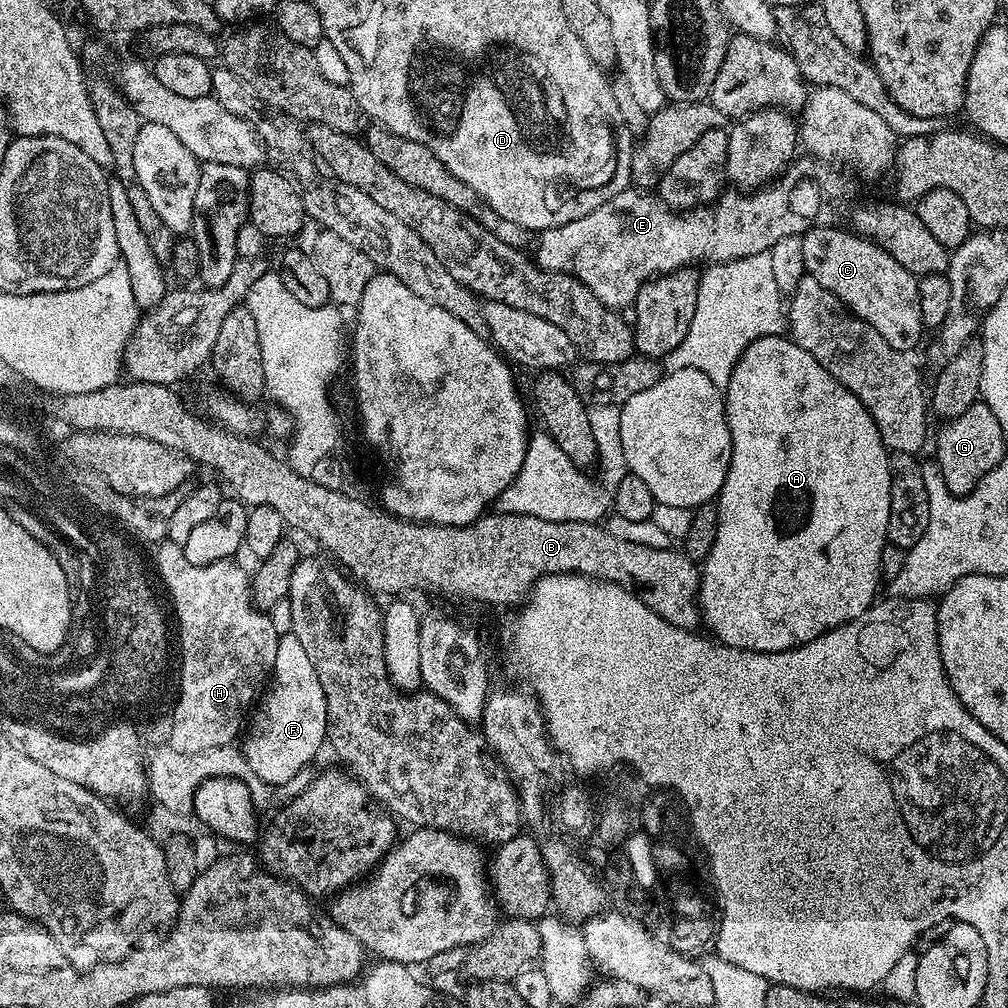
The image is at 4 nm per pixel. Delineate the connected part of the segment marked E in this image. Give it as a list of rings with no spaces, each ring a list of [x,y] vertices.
[[[811,154],[801,155],[799,158],[793,159],[792,163],[780,173],[779,177],[752,191],[748,190],[725,190],[720,193],[718,199],[711,206],[701,206],[688,211],[673,210],[664,205],[664,201],[659,195],[650,193],[648,190],[641,190],[636,186],[629,186],[623,192],[614,194],[614,198],[610,198],[610,202],[602,202],[602,206],[598,206],[598,210],[590,210],[590,214],[586,214],[586,218],[574,218],[574,222],[566,222],[557,228],[546,228],[539,233],[540,241],[536,244],[536,253],[534,259],[540,268],[544,268],[548,272],[565,272],[568,276],[578,278],[583,282],[594,294],[594,298],[598,298],[598,302],[602,302],[607,308],[615,308],[617,310],[631,309],[636,302],[636,295],[643,284],[647,284],[649,280],[666,272],[676,272],[680,268],[686,268],[695,265],[695,260],[700,266],[711,266],[713,264],[725,264],[731,260],[738,258],[746,258],[750,254],[760,254],[767,252],[774,246],[774,242],[778,242],[778,238],[786,238],[787,236],[801,237],[805,232],[817,226],[832,226],[837,223],[836,207],[840,204],[840,199],[848,192],[848,184],[835,172],[833,165],[828,162],[818,162],[817,157]]]

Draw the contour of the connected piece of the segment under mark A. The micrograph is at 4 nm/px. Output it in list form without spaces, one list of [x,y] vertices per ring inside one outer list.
[[[787,335],[763,336],[754,342],[750,342],[750,346],[746,346],[746,350],[738,358],[736,365],[732,367],[730,382],[728,387],[723,389],[722,395],[724,397],[726,422],[728,423],[730,438],[732,439],[732,453],[730,454],[730,466],[726,470],[726,478],[722,482],[722,490],[714,501],[717,510],[717,533],[714,534],[713,545],[710,546],[707,556],[702,561],[699,599],[700,614],[703,623],[705,625],[708,623],[709,630],[707,629],[707,631],[719,643],[729,644],[732,648],[741,648],[747,652],[784,652],[787,648],[801,648],[806,642],[818,638],[824,632],[829,632],[832,628],[837,628],[854,618],[858,618],[867,608],[871,608],[877,599],[876,587],[881,587],[882,584],[880,579],[880,559],[882,558],[884,545],[888,543],[888,523],[890,522],[890,486],[892,485],[890,482],[890,466],[888,465],[890,453],[884,447],[882,438],[878,434],[878,426],[874,422],[874,418],[870,418],[866,406],[862,406],[862,402],[858,402],[858,398],[854,394],[850,394],[850,390],[846,390],[846,386],[842,386],[842,382],[838,382],[838,378],[834,378],[834,374],[830,374],[821,364],[814,362],[814,358],[810,358],[810,354],[806,354],[806,350],[802,350],[802,346],[795,344]]]

